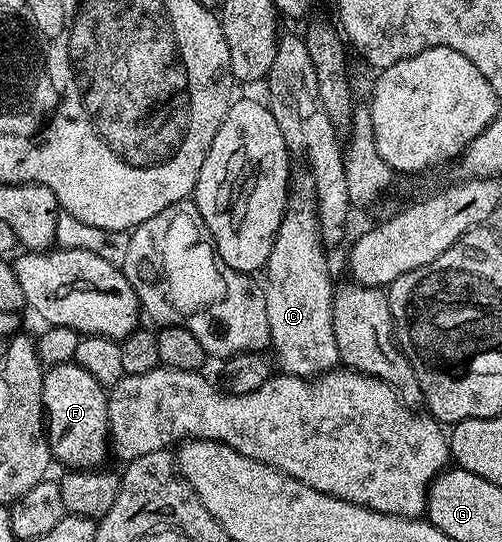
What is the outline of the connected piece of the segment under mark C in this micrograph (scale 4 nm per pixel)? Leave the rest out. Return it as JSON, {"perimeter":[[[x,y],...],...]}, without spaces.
{"perimeter":[[[310,172],[296,176],[287,210],[265,266],[265,315],[269,315],[270,348],[283,373],[314,379],[336,368],[341,358],[333,339],[333,288],[327,270],[323,237],[319,234],[319,204]]]}

